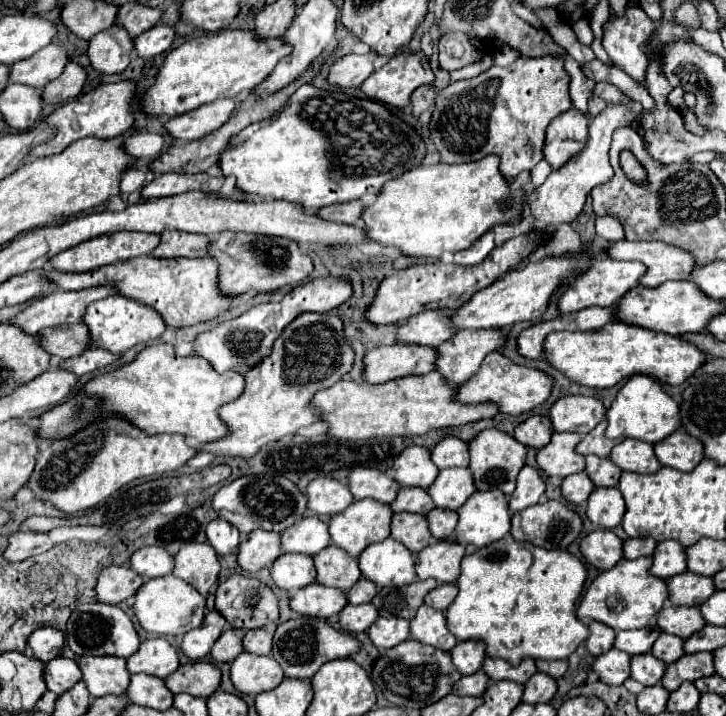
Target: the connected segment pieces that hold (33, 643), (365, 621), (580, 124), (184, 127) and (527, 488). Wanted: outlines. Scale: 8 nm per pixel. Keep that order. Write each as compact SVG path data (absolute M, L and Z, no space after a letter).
M41 627L41 629L35 629L35 631L29 635L27 645L29 645L33 657L37 657L39 661L47 663L49 659L61 655L61 649L63 649L63 645L65 645L65 637L63 637L63 633L57 631L57 629Z
M371 603L365 605L345 605L339 613L341 629L369 629L377 619L377 609Z
M569 109L561 113L561 117L555 117L547 127L547 139L545 139L545 159L559 169L563 163L567 163L577 151L583 149L587 141L587 117L583 111Z
M217 99L201 105L189 113L177 115L165 123L165 129L179 141L197 141L213 131L217 131L223 123L229 121L235 109L235 99Z
M525 465L519 471L517 487L515 487L513 495L509 495L509 513L513 515L517 511L523 511L523 509L535 505L539 501L539 497L543 495L543 491L545 491L545 483L543 483L539 471Z

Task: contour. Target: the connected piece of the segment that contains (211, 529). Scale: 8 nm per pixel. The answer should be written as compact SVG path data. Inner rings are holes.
M215 519L207 525L207 539L219 555L229 555L239 545L239 531L225 519Z

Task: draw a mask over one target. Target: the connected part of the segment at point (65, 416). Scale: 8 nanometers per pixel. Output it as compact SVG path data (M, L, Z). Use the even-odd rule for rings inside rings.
M157 343L145 347L135 361L91 379L71 399L43 413L39 417L39 439L69 437L69 433L83 429L99 413L121 413L149 435L179 433L199 443L211 443L227 435L227 425L219 417L219 407L237 399L243 389L243 375L233 371L217 373L203 357L179 357L173 345Z

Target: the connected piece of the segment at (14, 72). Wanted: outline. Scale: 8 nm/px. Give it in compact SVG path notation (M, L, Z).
M47 45L45 49L39 49L33 57L27 57L11 65L11 83L43 89L49 81L61 75L65 63L67 53L63 51L63 47Z

